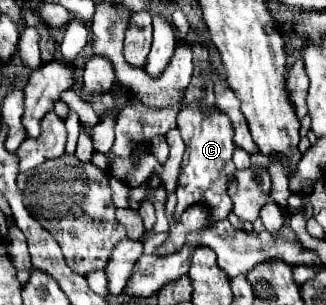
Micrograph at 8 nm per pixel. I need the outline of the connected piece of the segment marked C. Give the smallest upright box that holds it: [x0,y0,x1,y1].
[173,103,235,221]

